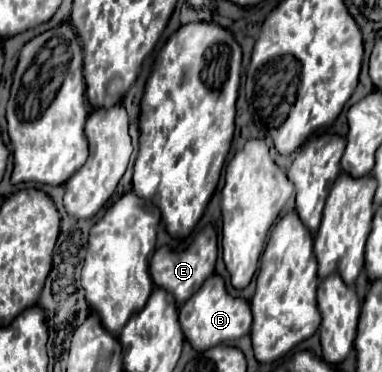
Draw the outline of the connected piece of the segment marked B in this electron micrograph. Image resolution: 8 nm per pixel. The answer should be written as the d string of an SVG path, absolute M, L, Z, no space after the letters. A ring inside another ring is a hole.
M216 273L204 281L204 285L180 307L178 313L180 313L182 333L196 351L206 351L214 345L220 345L222 341L238 339L250 333L250 325L252 325L250 303L242 297L232 297L226 291L224 279Z

